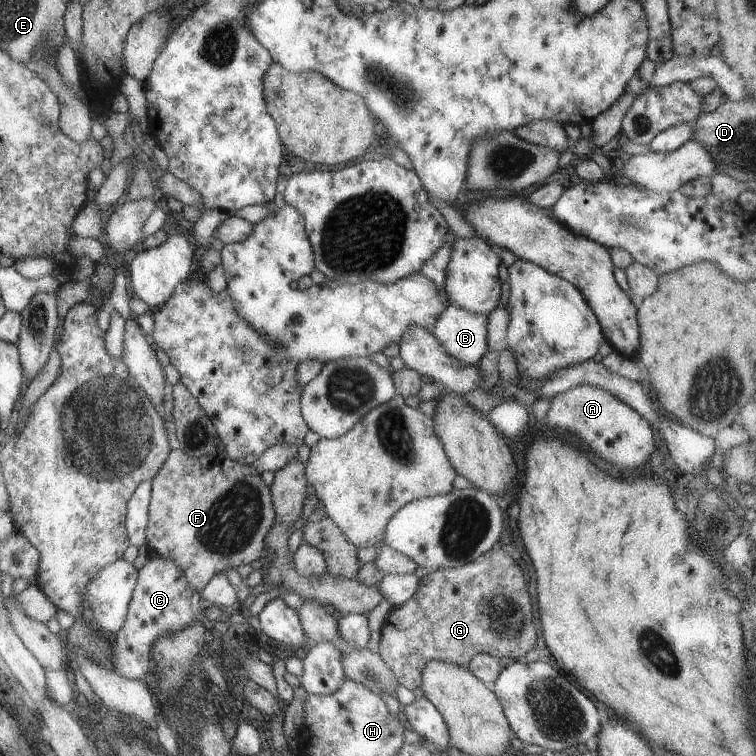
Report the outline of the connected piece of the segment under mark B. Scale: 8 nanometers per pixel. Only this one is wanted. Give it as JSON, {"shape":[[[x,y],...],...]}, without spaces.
{"shape":[[[451,303],[438,316],[432,334],[452,359],[475,365],[488,352],[487,321],[487,315],[470,313]]]}

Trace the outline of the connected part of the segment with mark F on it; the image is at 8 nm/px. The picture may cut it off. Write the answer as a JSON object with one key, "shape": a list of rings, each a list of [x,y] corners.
{"shape":[[[172,446],[150,483],[146,548],[153,555],[174,562],[187,584],[198,594],[214,574],[250,564],[261,557],[263,537],[273,522],[274,508],[270,487],[261,480],[260,473],[253,465],[239,464],[227,456],[220,456],[210,467],[204,467],[199,465],[198,459]]]}

